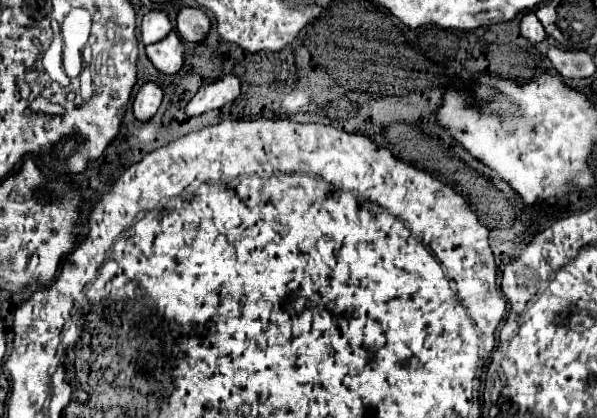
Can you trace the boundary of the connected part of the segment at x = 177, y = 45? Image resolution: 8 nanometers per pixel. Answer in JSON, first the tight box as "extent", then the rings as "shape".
{"extent":[146,31,184,75],"shape":[[[170,31],[162,41],[148,45],[146,55],[154,67],[166,75],[178,73],[184,65],[184,45],[176,31]]]}

